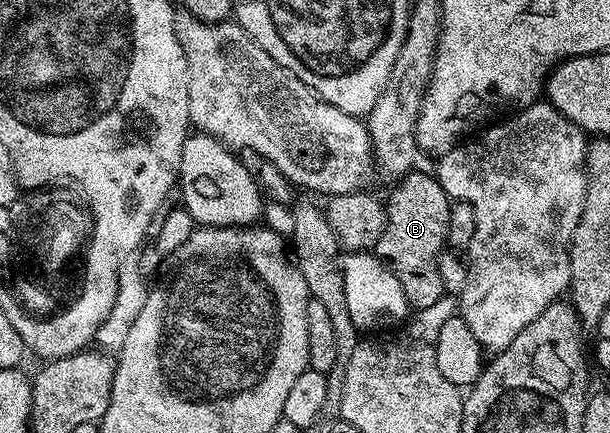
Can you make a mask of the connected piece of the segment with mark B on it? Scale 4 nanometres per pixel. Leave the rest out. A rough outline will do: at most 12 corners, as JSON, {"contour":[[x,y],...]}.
{"contour":[[412,171],[385,197],[373,250],[418,311],[444,296],[452,200]]}

